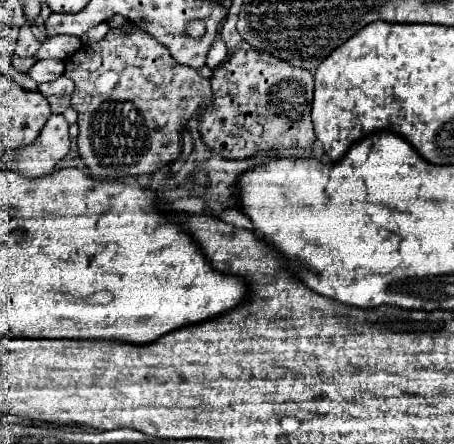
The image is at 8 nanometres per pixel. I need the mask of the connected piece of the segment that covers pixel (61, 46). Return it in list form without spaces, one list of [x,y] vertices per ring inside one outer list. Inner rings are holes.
[[[55,35],[49,37],[41,49],[37,51],[38,60],[41,59],[69,59],[77,49],[81,47],[81,39],[79,37],[71,37],[71,35]]]

